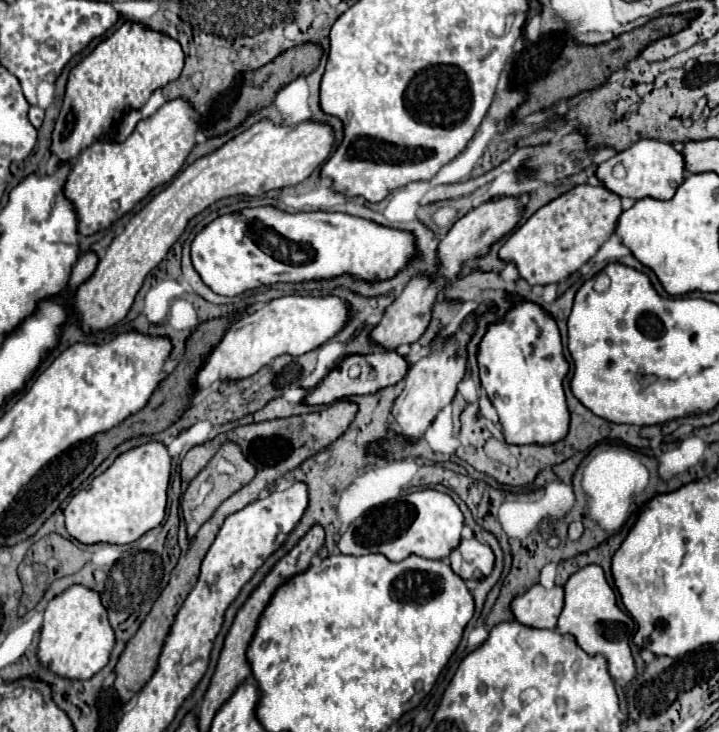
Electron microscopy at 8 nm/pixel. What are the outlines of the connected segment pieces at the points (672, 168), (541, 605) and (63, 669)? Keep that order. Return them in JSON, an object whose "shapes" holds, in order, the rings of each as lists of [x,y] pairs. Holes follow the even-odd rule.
{"shapes":[[[[639,140],[627,150],[619,152],[617,156],[609,158],[597,168],[597,178],[605,182],[605,186],[615,192],[617,196],[629,196],[629,198],[657,198],[657,200],[671,200],[675,196],[675,190],[685,180],[685,160],[683,154],[677,152],[671,144],[665,144],[661,140]],[[621,162],[627,168],[625,178],[613,178],[611,168]]],[[[535,584],[523,596],[517,596],[511,602],[511,610],[517,622],[533,628],[555,628],[557,618],[563,610],[565,590],[563,586],[555,586],[551,590]]],[[[75,584],[47,604],[39,640],[39,658],[47,662],[51,672],[67,674],[67,678],[87,680],[109,662],[113,646],[115,632],[109,624],[107,608],[103,606],[101,594],[97,590]]]]}

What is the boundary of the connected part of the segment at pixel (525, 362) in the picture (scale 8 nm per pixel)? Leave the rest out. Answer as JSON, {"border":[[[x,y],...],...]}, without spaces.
{"border":[[[513,300],[515,306],[507,318],[501,324],[489,326],[481,340],[477,352],[481,386],[499,414],[507,444],[555,444],[569,430],[569,408],[563,390],[569,362],[563,356],[555,320],[533,302]]]}

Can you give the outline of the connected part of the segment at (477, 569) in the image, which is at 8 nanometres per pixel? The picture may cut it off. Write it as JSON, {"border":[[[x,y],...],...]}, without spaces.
{"border":[[[475,538],[463,540],[459,548],[451,552],[449,560],[455,574],[459,574],[463,580],[475,580],[475,582],[487,578],[495,566],[493,550]]]}

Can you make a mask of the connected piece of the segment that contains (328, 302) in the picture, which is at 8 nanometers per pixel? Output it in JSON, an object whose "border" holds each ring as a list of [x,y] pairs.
{"border":[[[283,296],[265,304],[261,310],[243,316],[227,330],[225,338],[215,346],[205,366],[197,374],[197,386],[207,388],[217,378],[237,380],[253,376],[259,368],[269,364],[273,358],[291,354],[307,354],[333,336],[353,318],[351,306],[339,296]]]}

